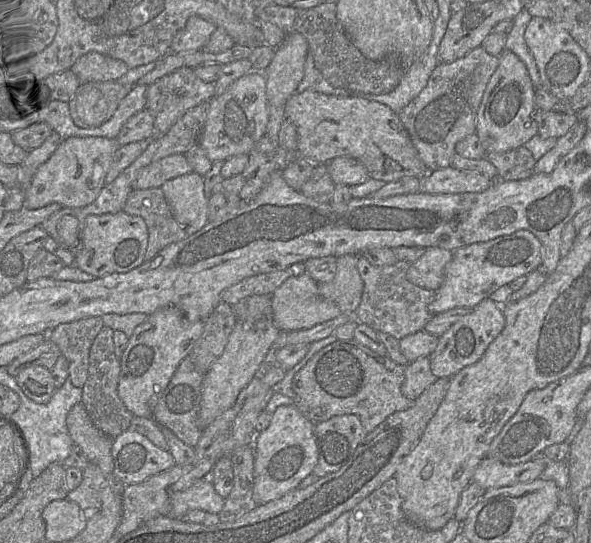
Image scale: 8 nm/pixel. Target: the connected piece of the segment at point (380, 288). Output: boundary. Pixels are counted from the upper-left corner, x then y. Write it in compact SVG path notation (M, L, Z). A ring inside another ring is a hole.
M359 255L357 268L363 281L361 302L355 312L355 319L376 332L384 332L401 339L423 330L432 317L428 305L435 297L435 291L416 286L407 280L410 263L398 260L389 266L374 266Z

